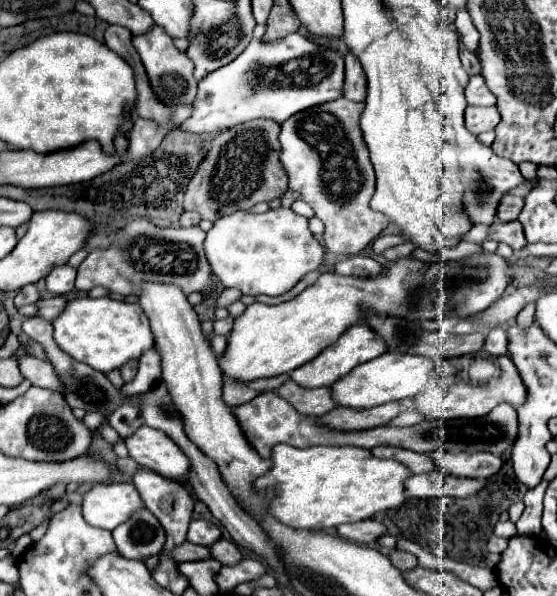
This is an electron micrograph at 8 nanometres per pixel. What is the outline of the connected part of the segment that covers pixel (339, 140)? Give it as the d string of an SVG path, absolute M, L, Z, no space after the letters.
M336 99L310 107L286 119L280 131L280 161L288 173L290 189L298 191L324 223L324 243L338 255L356 255L388 225L388 217L370 209L374 195L374 169L358 127L364 103Z

